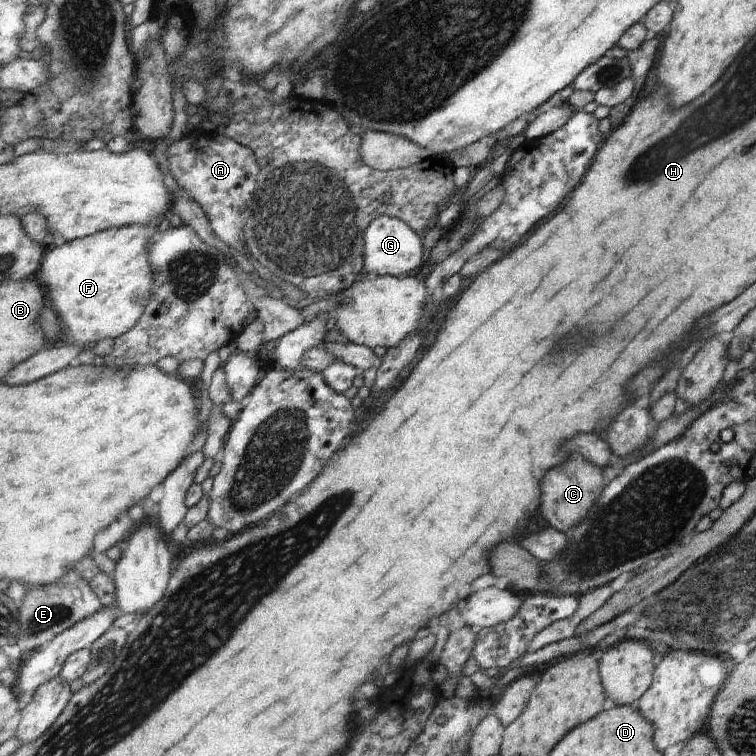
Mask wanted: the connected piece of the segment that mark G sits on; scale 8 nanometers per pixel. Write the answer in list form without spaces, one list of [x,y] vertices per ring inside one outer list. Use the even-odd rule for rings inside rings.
[[[381,216],[366,231],[365,271],[369,275],[401,276],[418,270],[425,258],[422,237],[413,231],[401,218]]]

